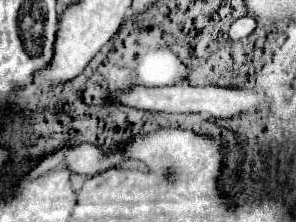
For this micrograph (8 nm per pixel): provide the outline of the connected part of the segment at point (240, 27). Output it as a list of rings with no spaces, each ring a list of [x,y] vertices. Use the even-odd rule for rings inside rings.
[[[240,17],[240,19],[236,19],[236,21],[232,23],[232,27],[230,27],[230,39],[232,39],[232,41],[238,41],[238,39],[242,39],[242,37],[248,37],[254,29],[256,29],[254,17]]]

